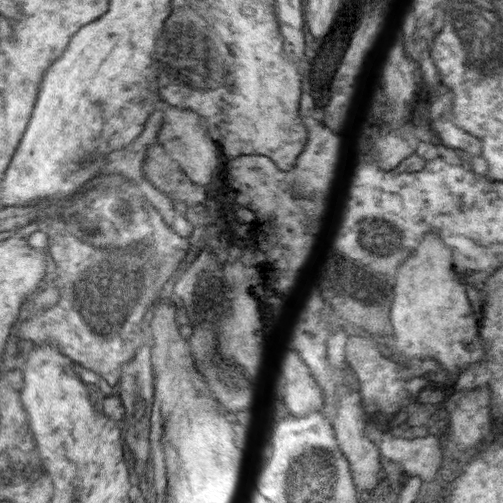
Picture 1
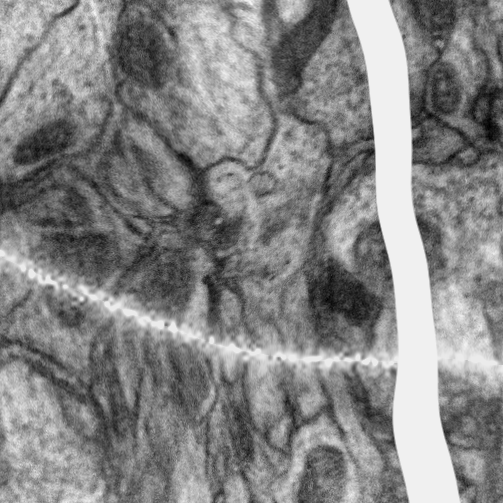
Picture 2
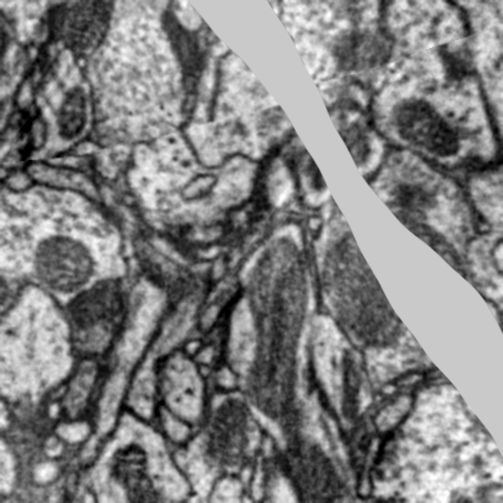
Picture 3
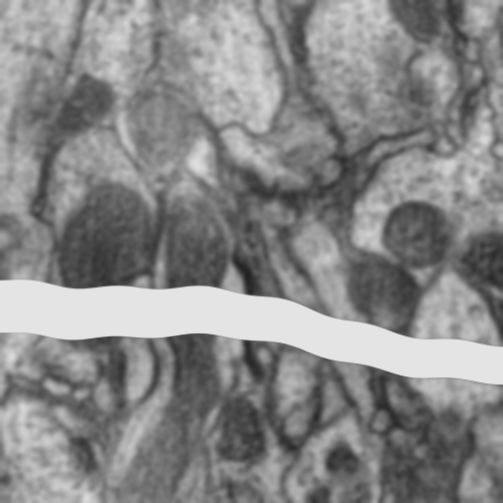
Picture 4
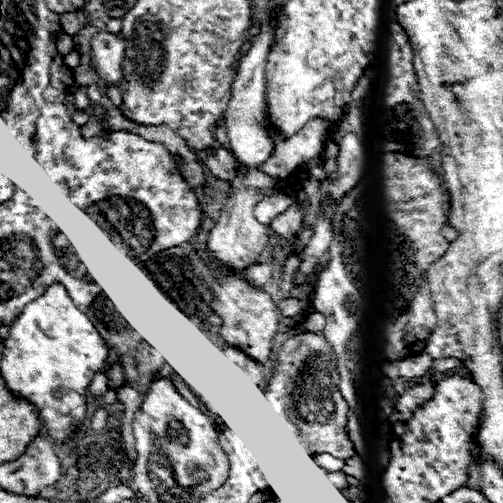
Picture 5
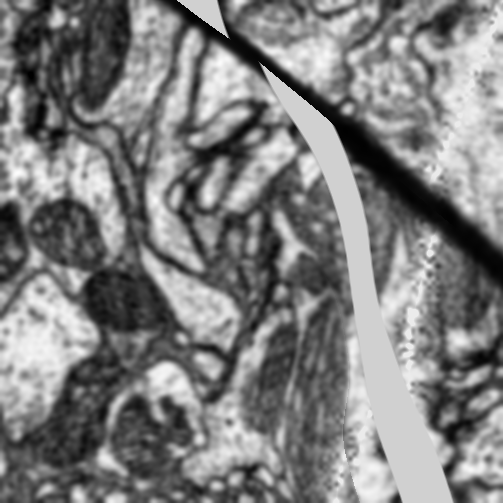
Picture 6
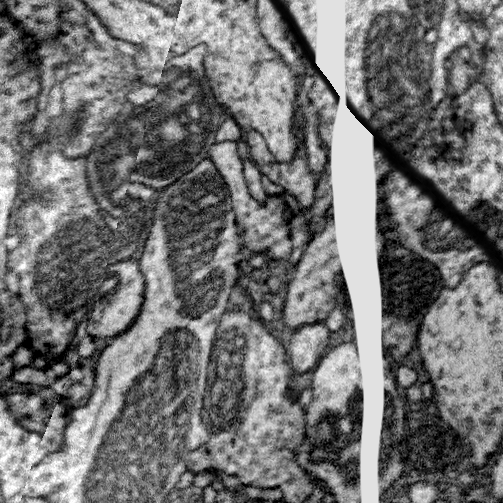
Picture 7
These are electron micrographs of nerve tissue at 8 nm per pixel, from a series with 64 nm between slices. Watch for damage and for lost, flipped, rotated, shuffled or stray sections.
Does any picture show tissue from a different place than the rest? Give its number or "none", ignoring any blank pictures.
none

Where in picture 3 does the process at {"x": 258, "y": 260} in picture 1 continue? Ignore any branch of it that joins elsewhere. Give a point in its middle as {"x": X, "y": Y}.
{"x": 211, "y": 253}

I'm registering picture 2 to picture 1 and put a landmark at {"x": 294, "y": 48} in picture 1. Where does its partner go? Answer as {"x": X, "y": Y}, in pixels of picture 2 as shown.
{"x": 251, "y": 30}

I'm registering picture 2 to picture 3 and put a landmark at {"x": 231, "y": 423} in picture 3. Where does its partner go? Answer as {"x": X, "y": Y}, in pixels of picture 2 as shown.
{"x": 230, "y": 420}

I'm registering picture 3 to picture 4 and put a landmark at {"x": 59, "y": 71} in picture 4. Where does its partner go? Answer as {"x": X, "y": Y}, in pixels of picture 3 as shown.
{"x": 454, "y": 85}

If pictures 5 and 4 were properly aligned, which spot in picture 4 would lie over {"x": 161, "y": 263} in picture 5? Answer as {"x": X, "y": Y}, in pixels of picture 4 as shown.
{"x": 377, "y": 270}

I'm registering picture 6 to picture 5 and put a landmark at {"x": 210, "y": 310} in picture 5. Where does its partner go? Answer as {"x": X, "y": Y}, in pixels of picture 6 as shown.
{"x": 183, "y": 328}

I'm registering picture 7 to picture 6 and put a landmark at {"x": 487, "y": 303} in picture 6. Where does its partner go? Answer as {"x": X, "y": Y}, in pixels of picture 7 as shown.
{"x": 37, "y": 302}

